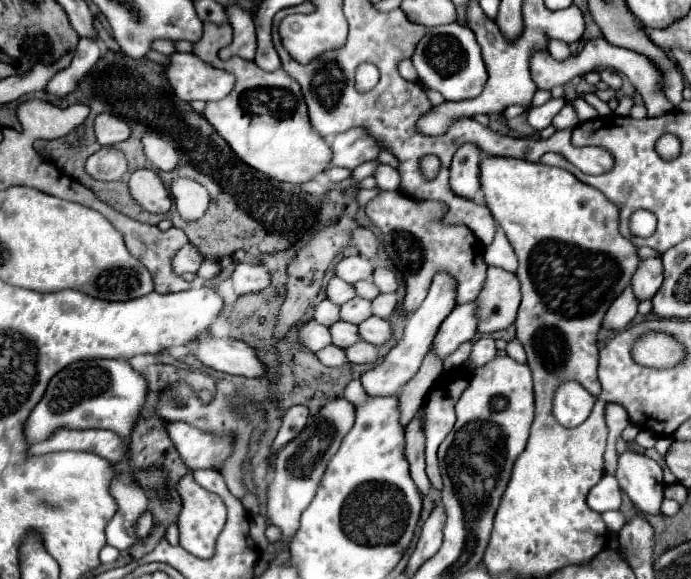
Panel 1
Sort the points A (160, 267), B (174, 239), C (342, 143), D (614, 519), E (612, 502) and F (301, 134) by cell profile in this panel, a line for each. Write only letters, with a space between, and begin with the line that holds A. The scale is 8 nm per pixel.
A B
C
D
E
F

